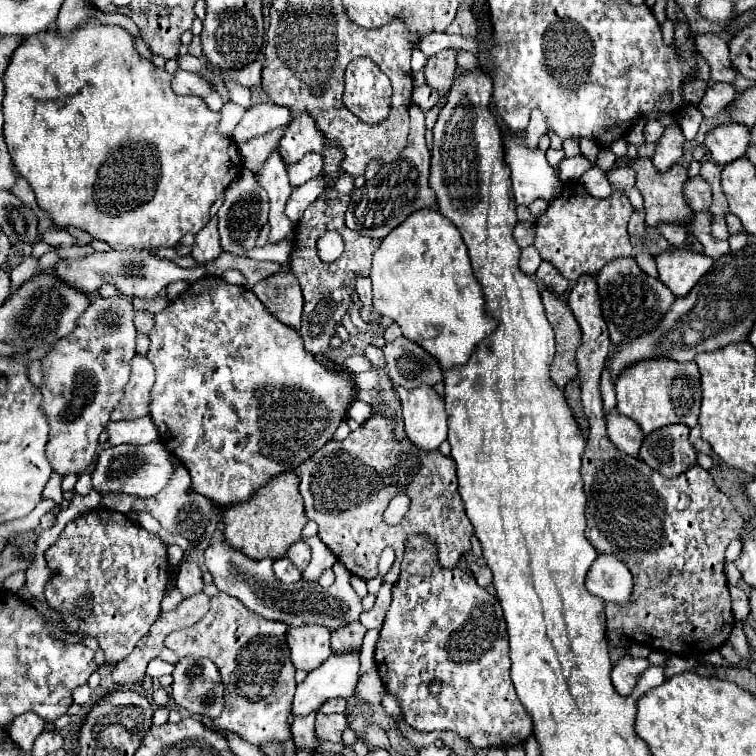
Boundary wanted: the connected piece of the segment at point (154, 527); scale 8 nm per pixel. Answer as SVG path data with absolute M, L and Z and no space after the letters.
M135 510L135 514L137 514L137 518L139 518L139 524L145 528L145 530L149 530L149 532L155 532L155 534L159 534L159 522L151 516L151 514L147 514L147 512L139 512L139 510Z

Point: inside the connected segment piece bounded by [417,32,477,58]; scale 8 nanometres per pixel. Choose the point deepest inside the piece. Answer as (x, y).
(436, 41)

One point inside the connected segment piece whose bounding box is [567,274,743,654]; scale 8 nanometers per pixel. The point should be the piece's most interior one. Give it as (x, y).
(672, 533)

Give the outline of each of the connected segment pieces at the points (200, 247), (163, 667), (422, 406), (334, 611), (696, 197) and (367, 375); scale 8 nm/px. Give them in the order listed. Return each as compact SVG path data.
M213 216L213 218L207 222L207 226L205 226L205 228L197 234L197 238L195 238L191 256L193 256L199 264L205 264L205 262L217 258L219 252L221 252L217 222L219 222L219 218Z
M153 658L153 660L149 662L149 666L147 666L147 676L151 676L151 678L159 678L159 676L171 674L171 672L173 672L173 664L163 662L163 660L159 660L159 658Z
M395 388L403 404L403 421L407 438L419 450L431 452L447 440L447 414L443 398L431 388L415 390Z
M215 542L205 550L205 564L213 576L213 584L221 592L235 596L249 610L253 610L269 620L279 620L289 626L323 624L331 630L337 630L339 626L359 620L359 614L363 612L361 598L355 594L355 590L349 584L351 572L343 564L339 566L339 576L335 578L333 586L329 586L329 588L321 588L317 582L305 582L303 578L295 584L283 584L283 582L275 580L275 576L271 572L271 564L273 564L271 558L249 560L241 552L235 552L233 548L229 548L225 542Z
M701 176L689 178L685 182L685 186L683 186L683 194L687 196L689 206L695 212L709 210L709 206L711 206L711 188L709 188L709 184Z
M363 372L363 374L355 376L355 388L359 388L359 390L369 390L371 386L375 386L375 380L377 380L377 374L373 374L373 372Z

